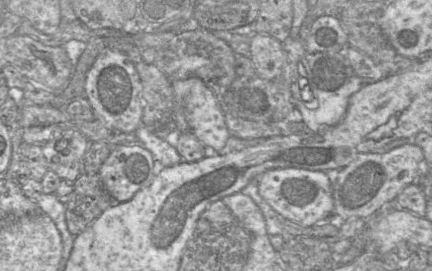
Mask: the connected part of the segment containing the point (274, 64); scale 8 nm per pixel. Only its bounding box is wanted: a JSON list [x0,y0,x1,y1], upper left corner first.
[250,32,286,80]

